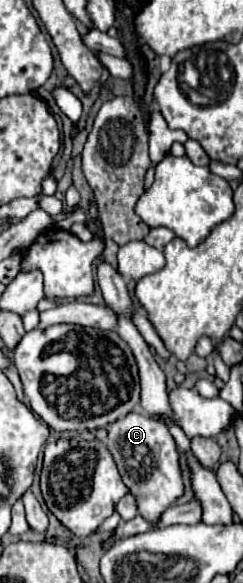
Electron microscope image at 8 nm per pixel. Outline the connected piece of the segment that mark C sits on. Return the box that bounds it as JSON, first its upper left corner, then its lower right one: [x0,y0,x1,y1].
[106,411,184,521]

